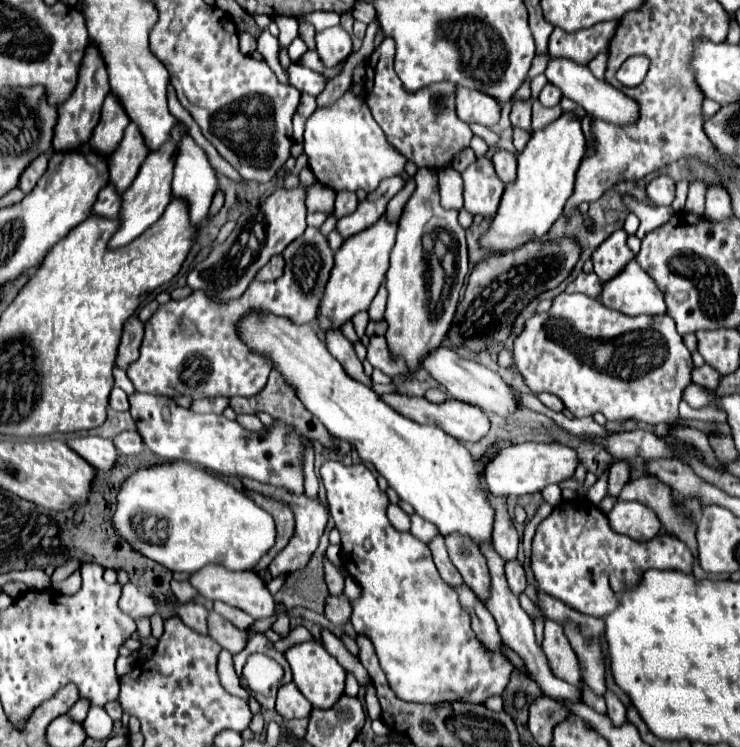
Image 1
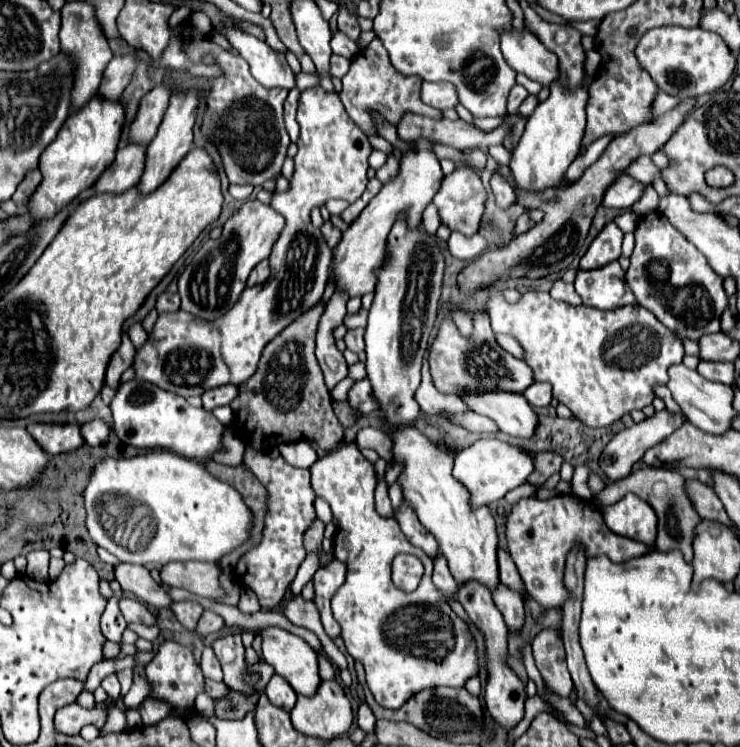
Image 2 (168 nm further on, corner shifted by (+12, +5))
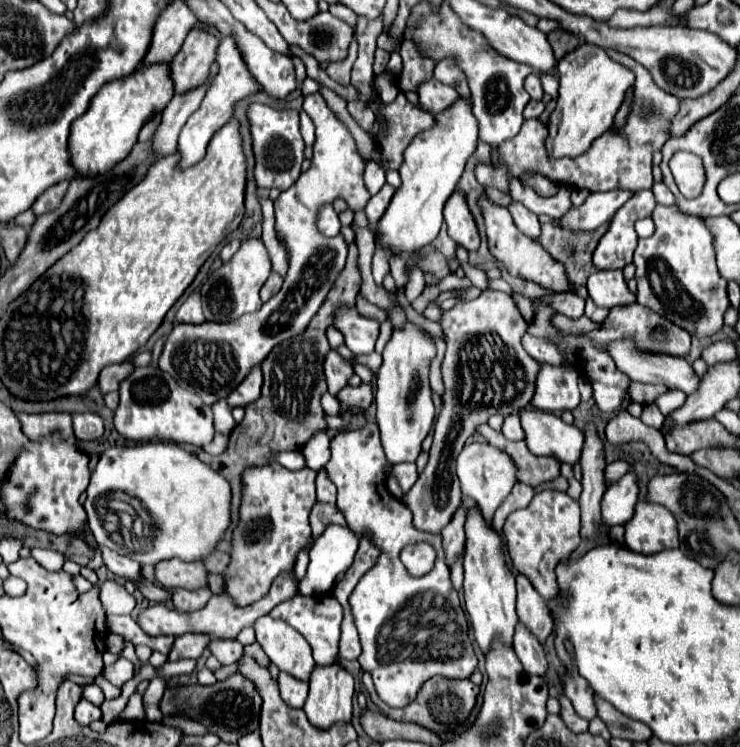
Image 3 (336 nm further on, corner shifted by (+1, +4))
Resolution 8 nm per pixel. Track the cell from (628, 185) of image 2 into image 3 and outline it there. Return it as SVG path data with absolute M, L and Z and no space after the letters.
M611 190L603 194L589 194L581 206L571 206L569 212L559 220L561 228L577 234L591 232L601 224L609 222L613 214L631 198L629 190Z

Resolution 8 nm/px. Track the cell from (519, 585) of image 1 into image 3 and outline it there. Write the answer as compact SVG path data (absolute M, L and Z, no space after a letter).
M517 626L515 638L513 638L513 650L517 654L517 658L523 664L523 670L527 674L533 676L545 676L547 672L547 660L545 660L545 652L539 644L539 640L523 626Z

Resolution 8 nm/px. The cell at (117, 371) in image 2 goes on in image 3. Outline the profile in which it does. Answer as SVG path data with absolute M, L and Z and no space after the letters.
M121 362L121 364L113 364L113 366L103 368L103 372L99 374L99 380L97 380L97 386L99 386L101 394L117 390L119 382L123 378L127 378L131 374L131 370L133 370L131 362Z

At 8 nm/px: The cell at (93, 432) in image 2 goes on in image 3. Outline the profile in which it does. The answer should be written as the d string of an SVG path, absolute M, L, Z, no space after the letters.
M73 412L73 432L77 440L97 440L103 436L103 420L93 412Z

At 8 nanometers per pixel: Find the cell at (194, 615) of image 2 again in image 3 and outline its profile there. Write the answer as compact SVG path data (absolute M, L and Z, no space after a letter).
M203 586L203 588L197 588L197 590L185 590L185 588L175 588L171 598L173 598L173 604L179 612L195 612L199 608L203 608L209 598L213 596L213 592Z

